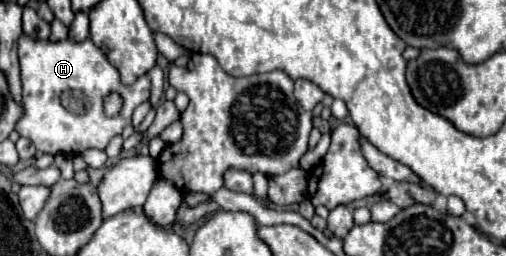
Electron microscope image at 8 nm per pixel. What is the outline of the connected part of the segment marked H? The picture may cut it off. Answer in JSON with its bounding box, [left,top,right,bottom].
[16,34,150,156]

